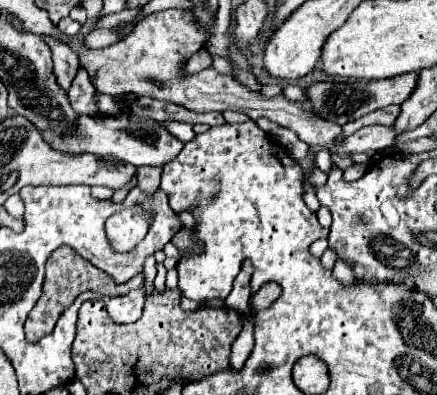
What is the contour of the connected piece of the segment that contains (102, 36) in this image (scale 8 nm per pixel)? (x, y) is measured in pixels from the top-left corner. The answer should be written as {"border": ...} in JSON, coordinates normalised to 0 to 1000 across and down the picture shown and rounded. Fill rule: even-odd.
{"border":[[[217,73],[195,94],[192,111],[206,124],[231,124],[279,99],[261,73]]]}

